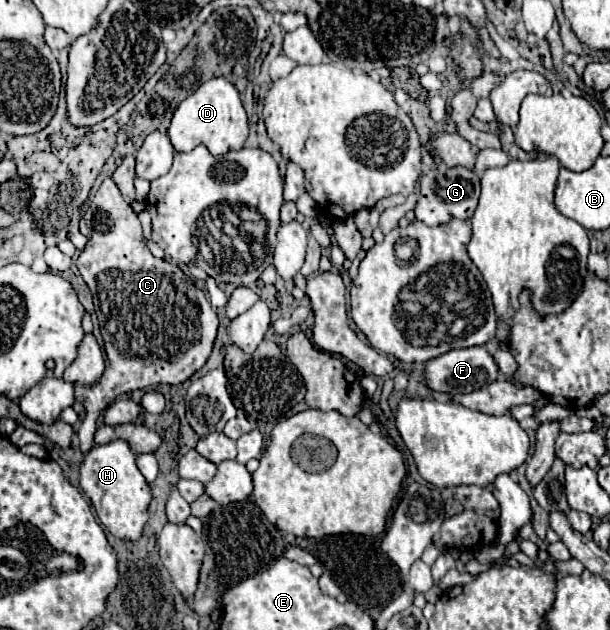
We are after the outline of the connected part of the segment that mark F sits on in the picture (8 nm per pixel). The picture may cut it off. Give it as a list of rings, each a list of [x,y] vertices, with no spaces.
[[[473,346],[467,350],[451,350],[447,354],[441,354],[439,358],[433,358],[425,366],[425,382],[431,390],[435,392],[445,392],[445,394],[467,394],[473,390],[479,390],[483,386],[489,386],[497,378],[497,364],[493,356],[489,356],[487,348],[483,346]]]

